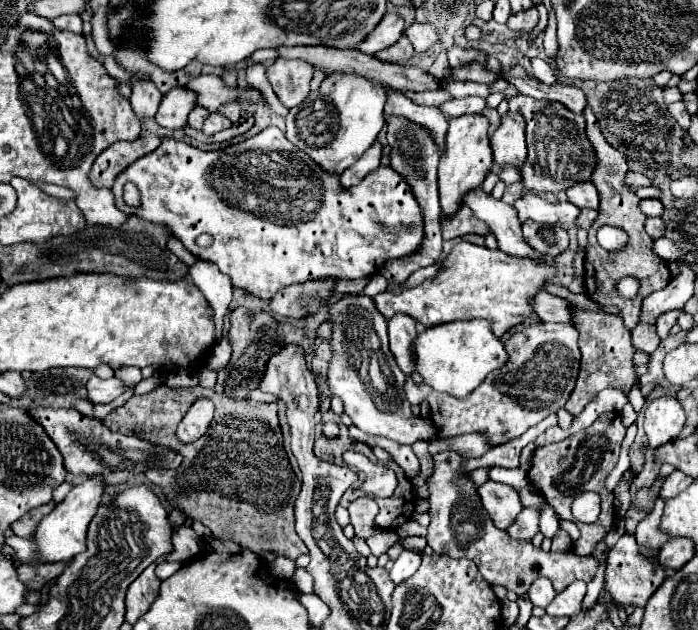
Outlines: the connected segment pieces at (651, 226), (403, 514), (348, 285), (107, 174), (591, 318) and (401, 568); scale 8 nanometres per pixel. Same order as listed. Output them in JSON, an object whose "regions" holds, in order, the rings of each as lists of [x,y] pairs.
{"regions":[[[[648,218],[646,222],[646,232],[652,238],[664,238],[666,236],[666,222],[662,218]]],[[[390,462],[388,464],[396,476],[398,476],[398,488],[394,492],[394,496],[390,498],[374,498],[376,504],[380,506],[380,512],[376,516],[376,524],[384,530],[396,530],[400,524],[408,522],[410,516],[414,514],[414,488],[410,484],[410,480],[406,478],[404,470]]],[[[368,277],[358,278],[358,280],[340,280],[340,282],[336,282],[338,286],[334,288],[334,296],[344,294],[344,292],[356,292],[356,294],[360,294],[360,292],[364,290],[364,286],[366,286],[367,282]]],[[[140,136],[138,140],[132,140],[132,142],[114,142],[96,158],[90,170],[92,184],[100,188],[112,188],[116,176],[126,166],[156,150],[158,144],[160,144],[158,136]]],[[[574,308],[574,324],[580,332],[580,350],[582,350],[582,362],[580,362],[580,374],[574,388],[574,394],[570,396],[570,402],[566,402],[566,410],[570,414],[580,414],[588,402],[596,398],[596,394],[604,388],[632,388],[636,382],[634,372],[634,348],[630,340],[630,330],[624,326],[622,316],[604,314],[604,312],[588,312]]],[[[404,550],[400,554],[400,558],[394,562],[394,568],[390,570],[390,578],[392,582],[402,582],[406,578],[410,578],[422,564],[422,554],[420,552],[412,552],[412,550]]]]}

